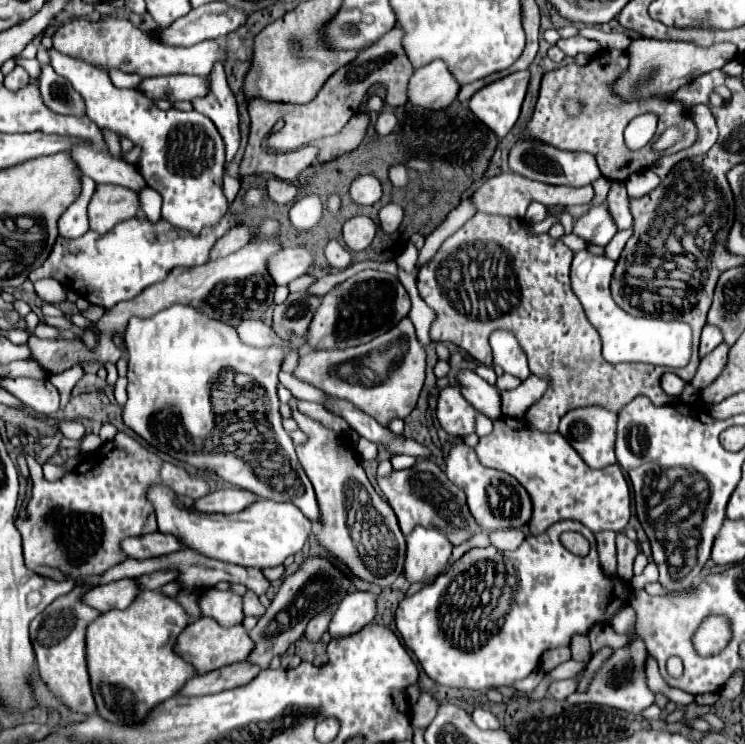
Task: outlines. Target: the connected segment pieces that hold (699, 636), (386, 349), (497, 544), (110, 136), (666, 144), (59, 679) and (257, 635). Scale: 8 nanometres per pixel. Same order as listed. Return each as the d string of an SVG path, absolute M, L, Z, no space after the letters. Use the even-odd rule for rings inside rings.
M712 616L696 632L696 650L702 656L712 656L728 644L728 622L722 616Z
M404 318L396 324L396 328L368 344L344 350L312 350L302 354L292 374L330 396L352 402L356 408L368 412L374 420L386 426L388 420L406 418L414 410L424 384L424 368L426 352L416 340L410 318Z
M500 530L500 532L492 532L490 534L490 544L500 552L518 548L518 544L522 540L524 540L524 532L522 530Z
M102 130L102 134L106 143L108 144L108 148L112 156L119 158L121 156L121 145L120 140L114 132L110 132L110 130Z
M672 126L672 128L668 128L654 144L652 144L652 150L656 150L656 152L660 152L660 150L666 150L666 148L670 148L670 146L674 146L676 142L680 142L684 138L684 132L680 130L680 128L676 128L676 126Z
M76 586L72 592L56 598L44 612L40 612L30 624L30 638L38 660L38 672L48 688L74 712L94 714L96 704L90 688L90 674L86 662L86 628L94 622L100 612L84 604L84 594L92 586Z
M324 556L306 558L294 574L284 576L282 586L280 586L276 598L272 600L270 608L258 620L254 630L250 630L256 648L252 650L252 656L248 660L260 664L260 668L268 668L272 656L284 654L286 648L304 634L308 622L316 614L320 614L320 612L332 614L332 604L340 604L350 588L354 588L354 580L348 574L344 574L336 564L332 564Z

